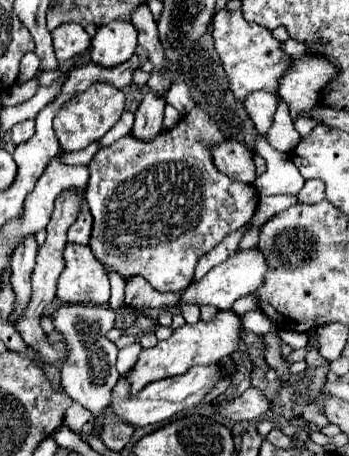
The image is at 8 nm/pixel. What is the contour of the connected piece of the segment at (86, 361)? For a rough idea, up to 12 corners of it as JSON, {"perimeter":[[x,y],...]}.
{"perimeter":[[59,307],[55,329],[69,357],[63,391],[93,415],[99,437],[119,381],[105,335],[115,313]]}

